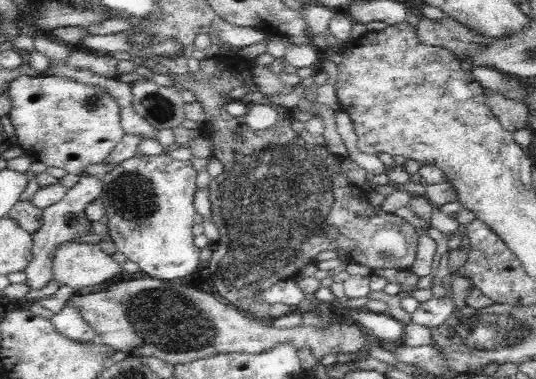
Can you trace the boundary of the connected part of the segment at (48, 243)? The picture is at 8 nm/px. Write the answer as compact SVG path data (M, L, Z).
M95 175L84 176L71 189L66 191L61 201L44 209L42 215L43 225L39 227L39 231L32 234L34 242L32 260L25 269L25 275L27 275L25 284L30 289L41 289L53 279L52 259L55 250L57 250L57 245L83 237L87 233L92 233L91 225L93 225L93 222L87 220L84 211L91 201L95 201L101 195L103 186L103 181L99 177Z

